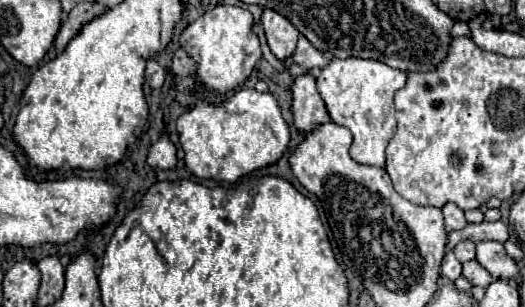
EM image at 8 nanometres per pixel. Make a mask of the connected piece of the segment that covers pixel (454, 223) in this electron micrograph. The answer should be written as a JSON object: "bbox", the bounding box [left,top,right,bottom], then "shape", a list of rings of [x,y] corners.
{"bbox":[442,204,468,232],"shape":[[[446,204],[442,208],[442,214],[444,214],[444,224],[446,224],[446,230],[448,232],[462,230],[468,224],[466,218],[464,218],[464,212],[456,204]]]}

